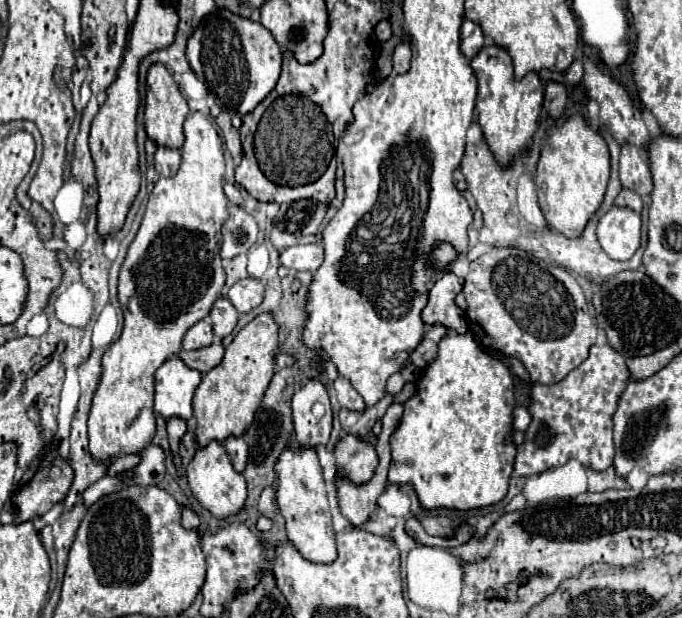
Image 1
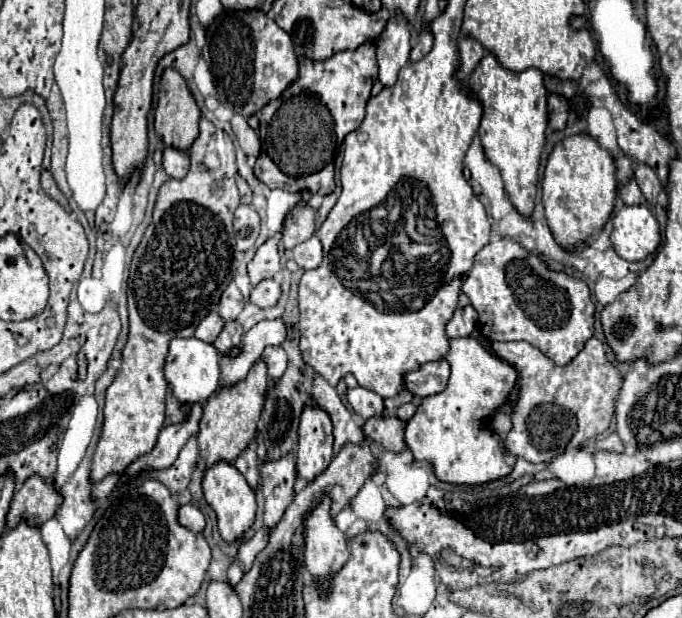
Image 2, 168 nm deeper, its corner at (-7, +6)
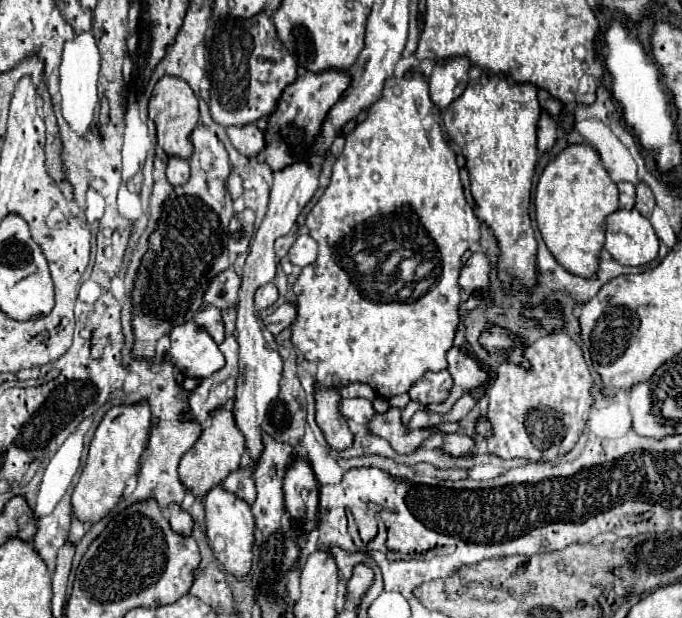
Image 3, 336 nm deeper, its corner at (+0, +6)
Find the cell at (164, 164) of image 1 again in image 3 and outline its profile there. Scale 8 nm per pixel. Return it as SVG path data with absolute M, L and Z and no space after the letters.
M168 157L168 163L166 163L166 179L172 183L172 185L184 185L190 177L190 167L188 167L188 161L186 159L180 159L180 157Z

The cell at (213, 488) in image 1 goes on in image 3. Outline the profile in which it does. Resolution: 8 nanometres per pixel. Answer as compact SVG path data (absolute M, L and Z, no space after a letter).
M222 485L212 487L204 495L204 509L206 509L206 533L208 533L208 545L214 551L214 557L222 565L224 571L232 575L246 575L250 571L250 559L252 559L252 543L254 543L254 513L250 505L228 491Z

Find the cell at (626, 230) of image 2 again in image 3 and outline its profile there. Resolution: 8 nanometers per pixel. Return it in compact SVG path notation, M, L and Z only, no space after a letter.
M618 209L606 217L604 249L622 265L646 265L658 255L658 237L636 209Z

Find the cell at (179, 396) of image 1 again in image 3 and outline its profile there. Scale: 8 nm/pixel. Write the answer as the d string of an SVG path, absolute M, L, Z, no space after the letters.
M194 321L174 327L170 333L168 361L172 367L190 379L206 379L224 367L224 357L214 339L196 329Z

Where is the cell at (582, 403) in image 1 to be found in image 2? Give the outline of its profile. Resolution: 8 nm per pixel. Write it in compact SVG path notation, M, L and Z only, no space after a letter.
M591 337L579 355L563 367L555 365L527 341L495 341L491 347L499 359L511 363L519 373L519 399L511 407L513 427L505 435L505 447L511 455L531 463L547 463L567 449L577 449L609 427L621 389L621 375L605 359L605 349L599 339Z

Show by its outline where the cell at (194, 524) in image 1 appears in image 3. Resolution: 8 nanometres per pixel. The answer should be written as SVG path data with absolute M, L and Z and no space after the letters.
M168 505L168 521L170 521L170 525L172 525L172 529L176 531L176 533L180 533L180 535L190 535L192 533L192 525L194 525L194 521L192 521L192 517L190 517L190 513L188 511L184 511L180 505Z

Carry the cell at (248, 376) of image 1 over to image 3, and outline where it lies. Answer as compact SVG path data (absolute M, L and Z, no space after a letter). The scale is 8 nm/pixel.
M224 407L212 411L210 425L202 429L202 435L194 443L192 451L188 451L184 455L184 459L180 461L178 473L180 473L182 483L186 485L186 489L192 489L198 497L202 497L216 483L222 483L226 479L228 471L232 471L232 467L240 467L240 457L242 457L244 449L246 449L246 441L244 441L242 431L236 425L234 413L226 411Z

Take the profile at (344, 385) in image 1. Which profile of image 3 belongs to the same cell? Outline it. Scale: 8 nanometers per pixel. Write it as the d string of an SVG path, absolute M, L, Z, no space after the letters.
M356 397L356 399L344 399L342 401L342 415L346 419L354 419L356 423L368 423L374 413L376 411L374 411L370 399Z

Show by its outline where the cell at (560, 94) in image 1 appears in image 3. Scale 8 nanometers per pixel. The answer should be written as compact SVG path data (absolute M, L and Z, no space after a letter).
M542 111L538 121L538 151L540 153L548 151L554 145L554 141L556 141L556 121L546 111Z

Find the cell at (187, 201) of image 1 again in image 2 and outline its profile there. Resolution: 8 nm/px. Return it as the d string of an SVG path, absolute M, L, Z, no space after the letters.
M201 117L199 137L189 149L191 169L185 179L169 179L163 183L157 205L153 211L153 223L147 227L141 245L137 247L131 261L129 275L129 341L123 349L121 369L115 381L107 389L105 397L105 421L97 451L93 455L91 483L101 481L103 477L115 473L121 475L135 459L147 455L159 437L159 431L165 421L165 393L167 381L163 375L163 365L173 337L191 337L197 325L215 311L221 293L233 279L233 255L231 247L235 243L233 233L233 213L239 205L239 193L235 185L235 147L231 137L217 129L211 121Z

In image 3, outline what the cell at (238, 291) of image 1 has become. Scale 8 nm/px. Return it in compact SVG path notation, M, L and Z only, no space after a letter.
M274 283L262 285L262 287L256 291L256 295L254 295L254 303L256 303L256 309L258 309L258 311L270 307L276 299L278 299L278 289L274 287Z

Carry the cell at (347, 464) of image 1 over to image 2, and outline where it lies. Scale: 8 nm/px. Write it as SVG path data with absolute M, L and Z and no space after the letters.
M371 417L363 425L363 431L369 439L379 441L385 447L385 451L399 453L407 449L407 443L403 439L405 421L401 421L399 417Z

